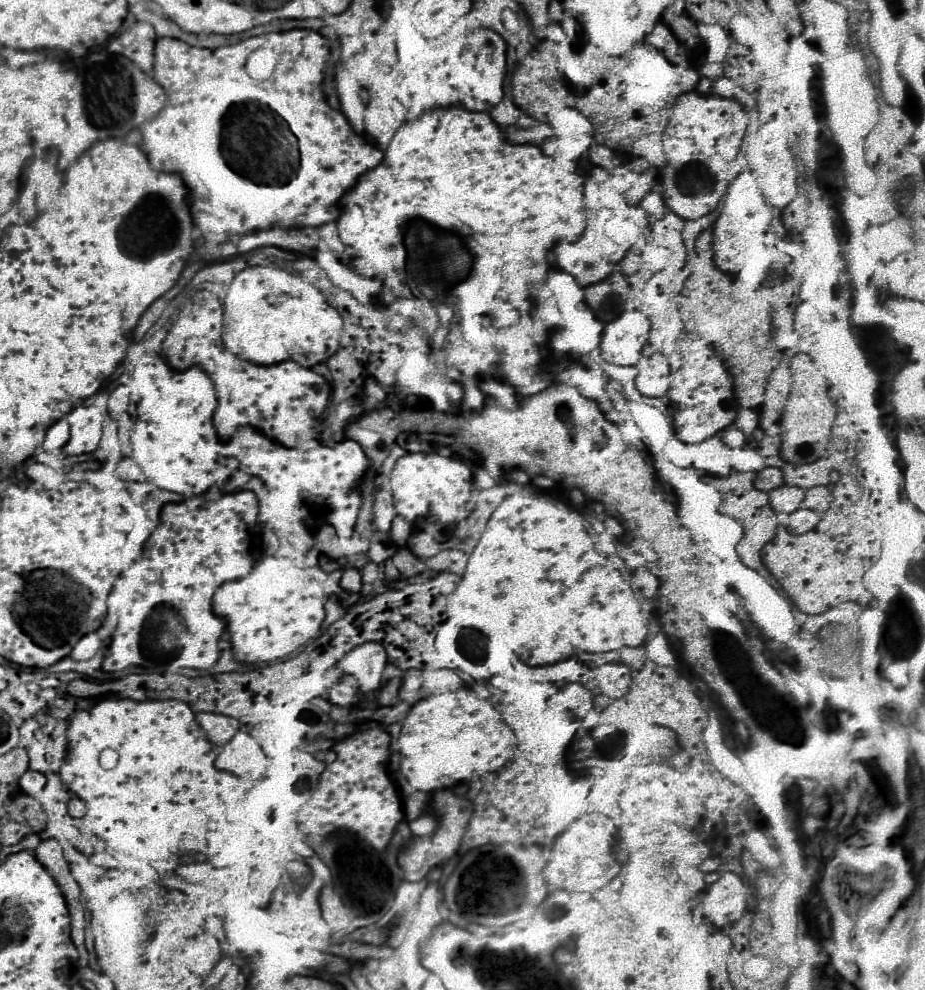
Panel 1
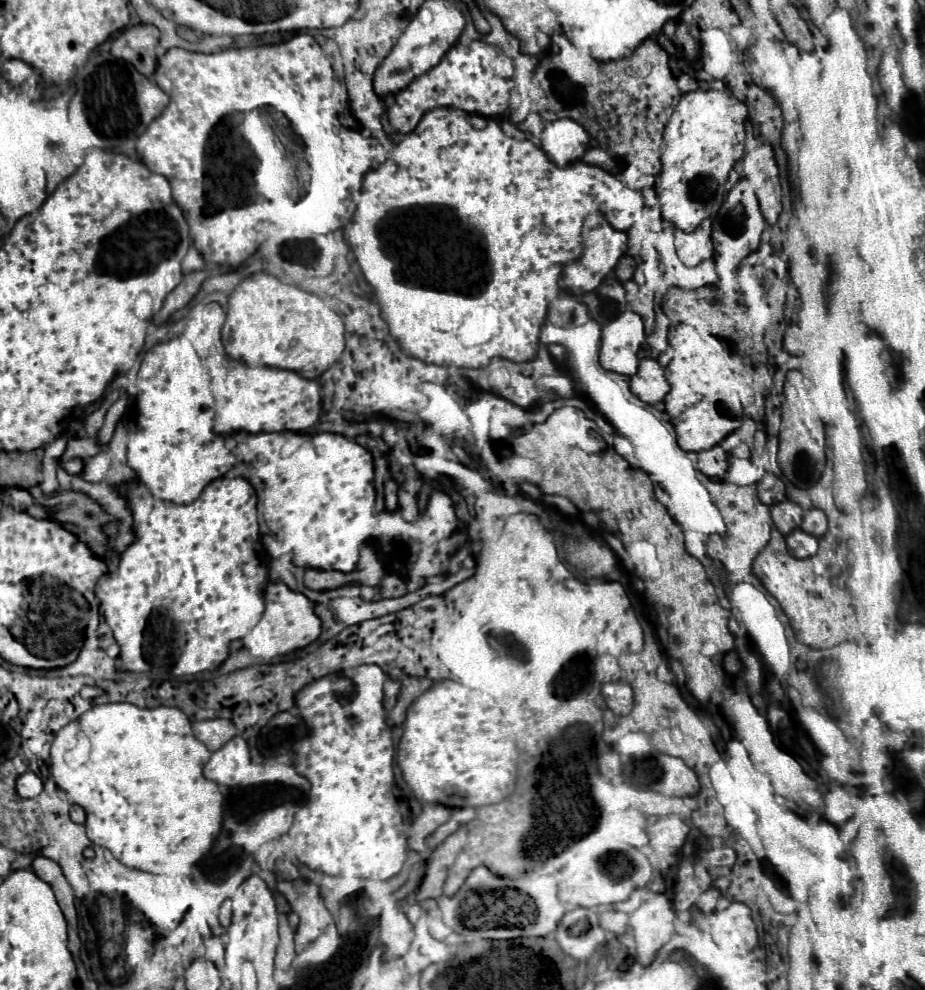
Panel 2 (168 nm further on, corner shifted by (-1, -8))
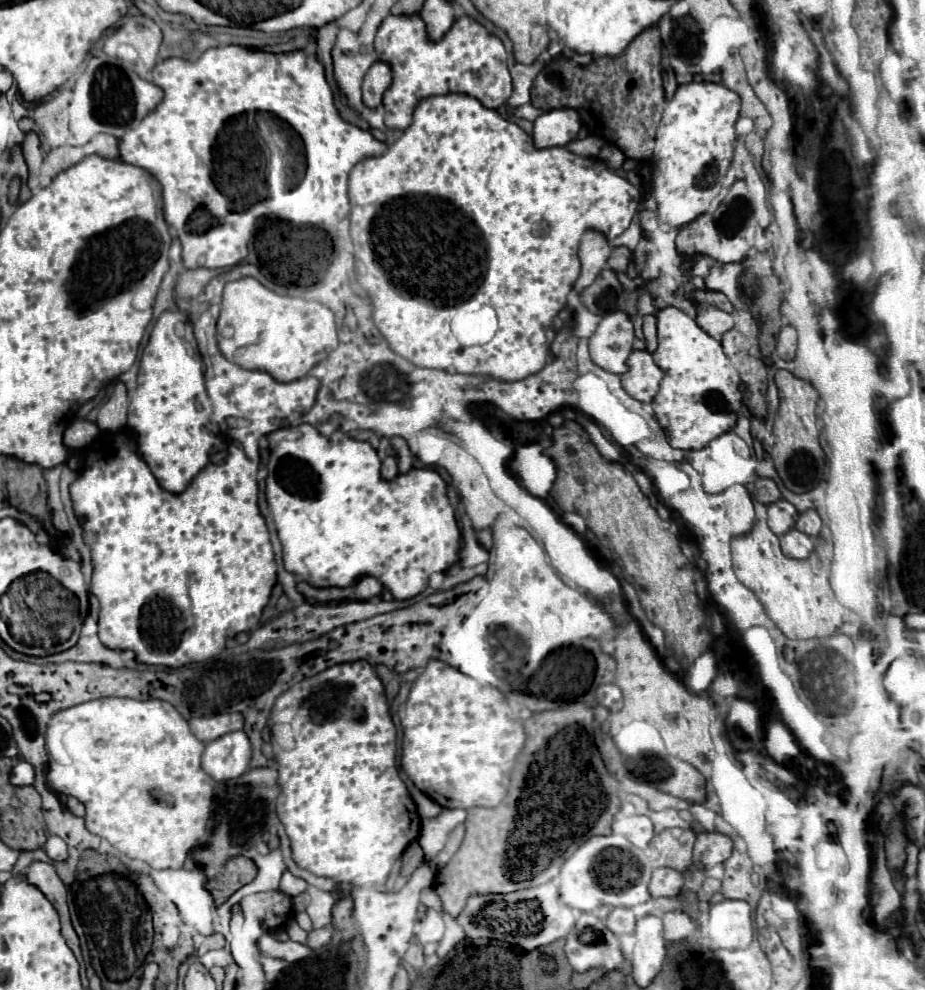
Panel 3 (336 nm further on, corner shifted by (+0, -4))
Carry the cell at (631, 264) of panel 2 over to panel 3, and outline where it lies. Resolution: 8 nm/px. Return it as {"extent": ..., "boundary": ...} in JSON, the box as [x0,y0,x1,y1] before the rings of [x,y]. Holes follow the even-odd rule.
{"extent":[609,247,631,271],"boundary":[[[615,247],[609,257],[609,267],[613,271],[627,271],[629,261],[631,261],[631,251],[627,247]]]}

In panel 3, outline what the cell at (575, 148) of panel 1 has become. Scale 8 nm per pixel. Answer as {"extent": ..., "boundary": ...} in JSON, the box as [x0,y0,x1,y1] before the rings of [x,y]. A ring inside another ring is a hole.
{"extent":[533,109,579,147],"boundary":[[[553,109],[533,121],[535,147],[565,147],[579,133],[579,113],[575,109]]]}

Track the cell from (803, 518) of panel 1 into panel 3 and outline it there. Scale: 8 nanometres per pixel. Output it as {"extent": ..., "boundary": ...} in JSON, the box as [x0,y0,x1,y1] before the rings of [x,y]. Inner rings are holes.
{"extent":[781,529,813,559],"boundary":[[[791,529],[785,535],[781,535],[781,547],[783,547],[783,553],[787,557],[807,559],[813,551],[813,541],[805,533],[801,533],[797,529]]]}

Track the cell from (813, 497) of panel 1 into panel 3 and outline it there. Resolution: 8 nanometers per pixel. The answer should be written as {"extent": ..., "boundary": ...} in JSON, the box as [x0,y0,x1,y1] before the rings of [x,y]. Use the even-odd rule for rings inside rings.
{"extent":[795,509,821,537],"boundary":[[[809,509],[809,511],[801,513],[799,519],[797,519],[797,523],[795,523],[795,529],[807,533],[809,537],[817,537],[819,531],[821,531],[821,519],[819,519],[817,511]]]}

